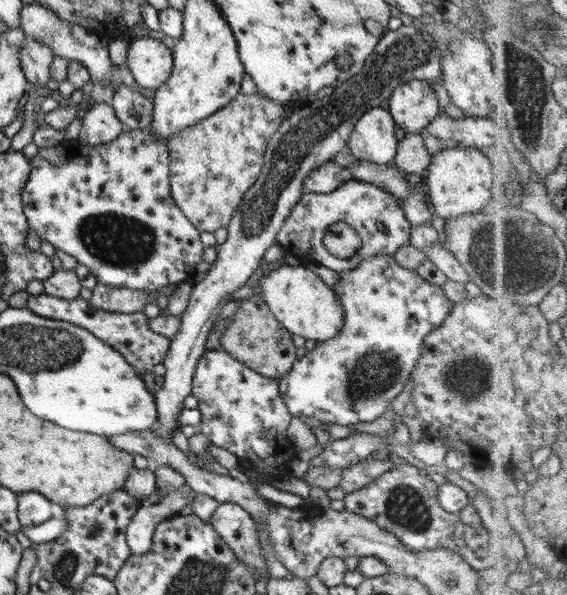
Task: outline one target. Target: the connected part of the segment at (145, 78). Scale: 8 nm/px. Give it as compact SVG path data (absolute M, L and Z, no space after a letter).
M137 37L127 48L125 64L140 88L158 89L168 79L172 63L171 49L158 39Z

